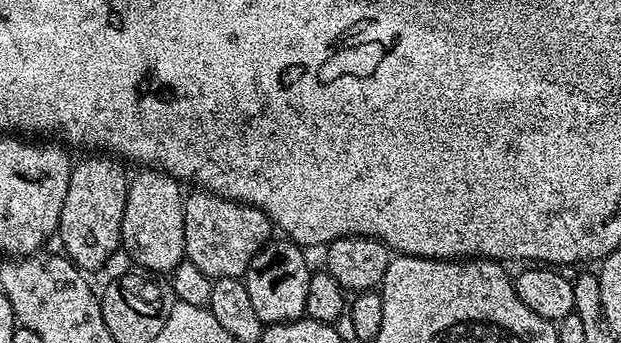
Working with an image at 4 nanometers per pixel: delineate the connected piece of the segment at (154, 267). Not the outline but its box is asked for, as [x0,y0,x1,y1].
[120,167,185,275]

